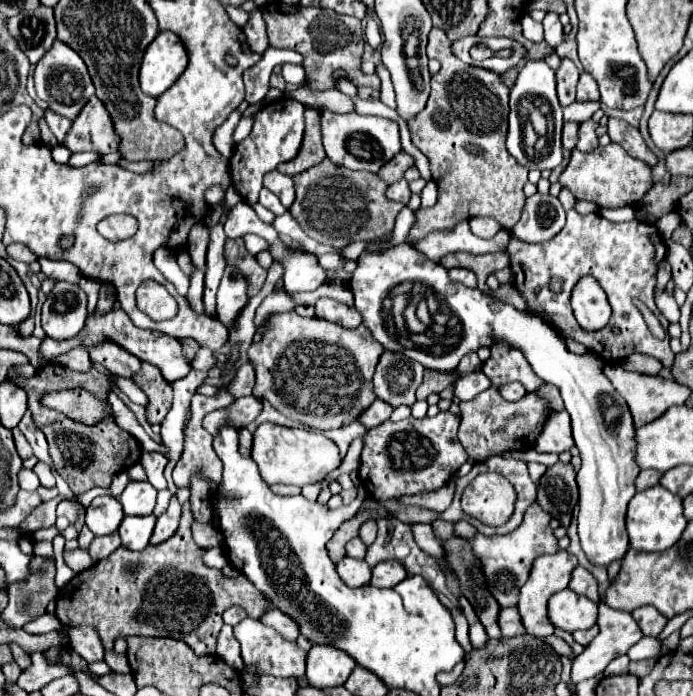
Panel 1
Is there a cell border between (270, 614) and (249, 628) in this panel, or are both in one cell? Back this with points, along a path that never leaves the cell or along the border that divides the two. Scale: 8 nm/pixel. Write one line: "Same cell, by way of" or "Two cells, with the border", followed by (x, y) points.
Two cells, with the border (259, 620), (268, 628), (273, 628), (287, 641), (295, 642)

